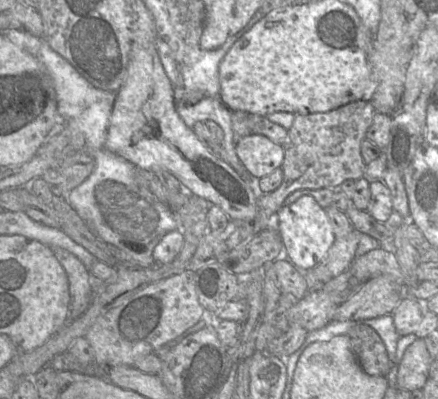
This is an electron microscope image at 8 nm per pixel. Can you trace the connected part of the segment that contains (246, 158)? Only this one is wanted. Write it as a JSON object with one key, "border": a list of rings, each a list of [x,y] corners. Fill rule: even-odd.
{"border":[[[263,135],[237,138],[235,151],[247,172],[258,179],[281,168],[284,161],[283,146]]]}

